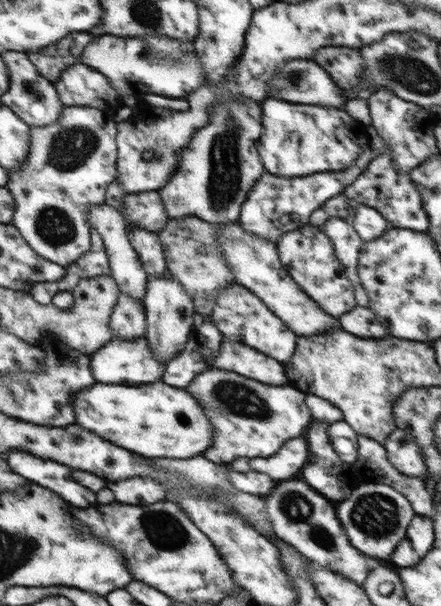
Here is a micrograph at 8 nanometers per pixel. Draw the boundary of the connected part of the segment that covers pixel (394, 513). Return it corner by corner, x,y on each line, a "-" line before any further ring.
365,481
355,484
347,499
340,502
338,518
350,542
373,559
389,562
397,544
405,537
407,528
416,514
410,500
396,488
387,484

